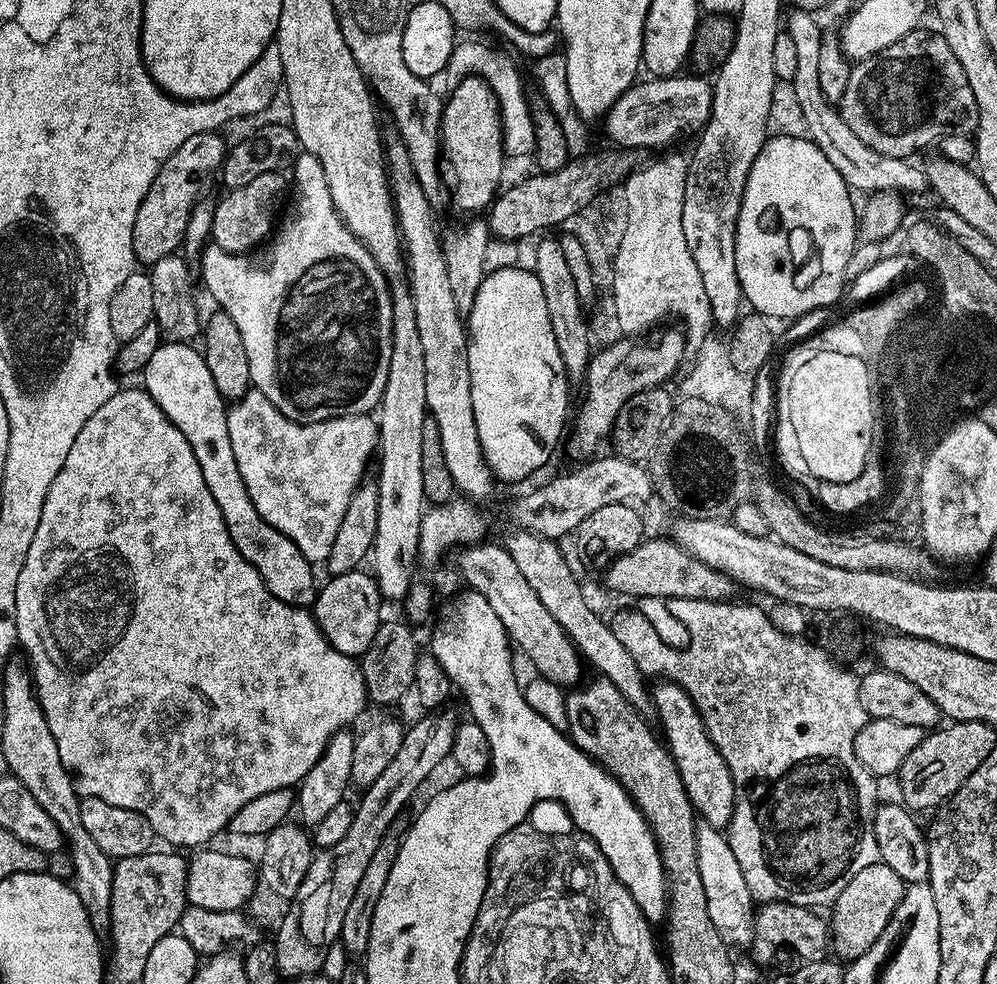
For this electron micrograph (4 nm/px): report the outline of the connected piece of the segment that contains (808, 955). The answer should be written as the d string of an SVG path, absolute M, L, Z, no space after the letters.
M770 902L760 904L755 909L753 918L752 940L750 951L752 950L752 960L756 964L772 964L779 954L780 948L785 948L788 952L793 952L797 956L797 961L809 964L825 959L830 952L830 924L824 920L811 908L803 908L797 904L787 904L786 902Z

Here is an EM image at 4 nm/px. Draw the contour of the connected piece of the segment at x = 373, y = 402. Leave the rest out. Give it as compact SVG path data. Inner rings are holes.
M301 154L290 169L290 207L292 216L284 220L284 225L275 229L274 235L267 241L266 246L257 247L247 254L228 253L218 245L209 243L198 257L200 272L204 275L204 284L210 295L216 299L215 307L219 311L230 314L234 318L234 326L238 326L238 334L242 334L242 343L246 346L246 359L250 362L251 387L257 392L266 394L270 402L286 418L296 420L300 424L313 424L339 416L359 416L368 414L379 405L380 395L386 386L386 370L390 366L390 346L392 345L392 296L388 293L388 280L382 274L378 262L362 246L362 242L344 225L344 220L331 201L330 189L326 184L325 171L322 170L318 158Z

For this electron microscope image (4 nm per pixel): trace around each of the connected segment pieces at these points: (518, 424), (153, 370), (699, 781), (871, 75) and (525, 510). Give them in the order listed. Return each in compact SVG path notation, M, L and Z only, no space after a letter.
M515 266L510 268L498 269L496 272L490 272L485 275L481 284L477 288L477 293L474 297L474 306L473 309L470 310L468 316L466 317L466 331L468 333L468 361L470 362L470 398L474 402L474 426L478 426L478 442L482 448L482 454L484 455L484 461L488 464L488 468L492 472L493 476L496 477L497 481L504 482L504 480L524 480L527 476L532 476L536 471L539 470L540 467L543 466L544 463L547 462L548 459L551 458L552 455L556 452L556 447L561 447L562 437L566 432L566 424L564 428L564 419L569 419L570 416L570 408L568 412L568 388L570 388L570 381L568 377L565 375L564 364L562 362L562 358L559 356L558 352L558 344L555 341L554 333L550 326L550 314L547 313L546 310L546 299L545 295L542 294L542 283L539 282L536 277L536 273L527 268L522 268L523 266Z
M161 343L142 371L142 387L158 402L162 414L182 430L186 442L190 442L190 450L194 450L194 458L198 458L198 466L202 466L202 478L206 478L206 486L210 486L210 494L214 494L214 502L218 502L218 510L222 510L226 530L238 554L258 570L274 598L296 608L311 609L318 591L317 585L312 585L313 565L286 534L274 530L274 526L267 524L258 510L254 510L242 474L238 474L238 462L234 462L225 397L218 394L218 386L214 386L214 378L210 378L210 370L206 370L201 349L192 347L196 346Z
M689 695L684 696L651 696L655 717L658 716L662 726L662 736L671 756L678 766L688 800L693 811L708 825L725 829L732 820L733 794L732 772L726 766L721 752L714 746L705 730L701 715L697 712Z
M916 29L878 54L855 61L851 65L852 73L846 82L846 90L840 95L838 111L841 118L866 146L880 154L898 159L912 158L915 157L916 148L926 147L931 140L932 143L939 142L943 136L950 134L972 136L978 126L974 90L970 90L970 82L966 82L962 66L958 58L954 58L954 50L946 46L943 36L925 30Z
M614 454L604 458L592 458L576 469L564 472L541 488L528 492L512 508L512 516L521 529L543 536L546 540L559 541L573 533L580 522L604 506L612 503L637 502L653 497L652 480L647 469L638 462L624 460Z

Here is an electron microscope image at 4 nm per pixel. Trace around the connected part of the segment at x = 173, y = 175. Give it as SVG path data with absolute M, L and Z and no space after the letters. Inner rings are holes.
M219 131L194 134L194 138L186 138L186 142L162 162L146 198L142 198L142 206L138 206L138 218L134 218L132 245L141 265L151 266L158 258L173 255L183 245L190 214L201 199L200 191L208 175L223 165L226 143L220 135Z

